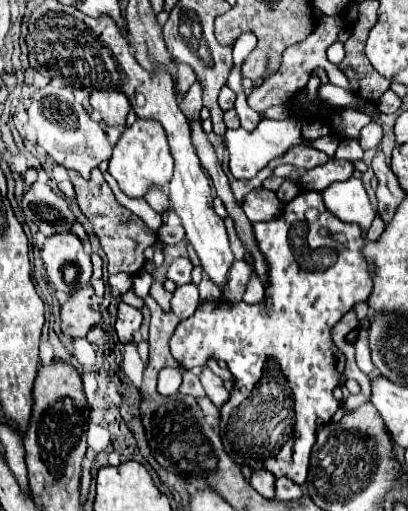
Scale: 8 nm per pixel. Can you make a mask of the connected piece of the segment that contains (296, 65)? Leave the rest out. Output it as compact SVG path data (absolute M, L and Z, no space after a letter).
M324 16L320 18L318 29L316 29L308 39L304 39L304 41L300 41L300 43L296 43L296 45L292 45L292 47L286 49L286 53L284 53L284 57L282 57L282 67L280 67L280 71L276 71L270 79L266 79L266 81L262 83L262 87L252 89L252 93L248 95L248 105L250 105L254 111L262 113L262 111L266 111L266 109L272 107L272 105L282 105L282 103L286 103L298 89L304 89L304 85L308 83L308 79L310 79L310 75L312 75L314 69L324 69L324 71L328 73L328 79L330 79L332 85L338 85L338 87L342 87L342 89L350 89L350 83L348 83L346 75L340 71L340 67L334 65L334 63L330 63L330 61L326 59L328 47L338 41L338 36L343 26L344 21L340 16Z

